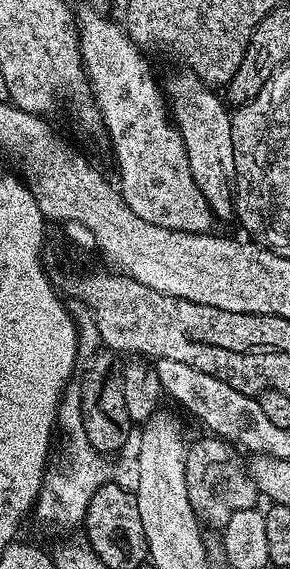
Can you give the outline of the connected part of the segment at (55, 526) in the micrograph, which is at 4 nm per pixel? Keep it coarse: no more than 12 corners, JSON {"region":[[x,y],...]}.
{"region":[[79,387],[57,408],[63,463],[50,468],[34,505],[43,528],[84,522],[91,496],[120,480],[91,445]]}

